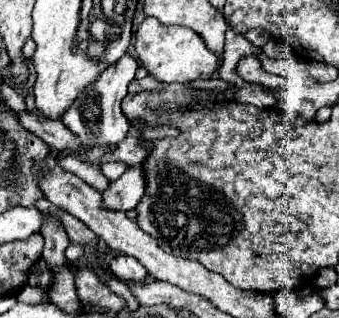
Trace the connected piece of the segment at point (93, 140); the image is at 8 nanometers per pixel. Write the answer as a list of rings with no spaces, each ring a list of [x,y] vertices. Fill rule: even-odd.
[[[122,55],[118,63],[110,65],[102,75],[82,91],[78,101],[74,101],[68,109],[66,115],[62,115],[62,123],[72,129],[80,141],[88,147],[92,147],[92,153],[88,155],[90,161],[98,159],[104,151],[112,149],[118,141],[122,141],[130,129],[130,121],[126,121],[126,115],[122,111],[122,99],[128,95],[128,85],[134,79],[138,69],[138,61],[132,55]]]

